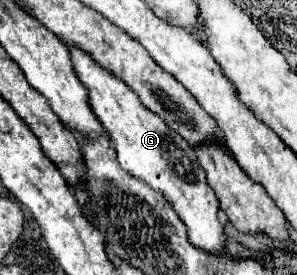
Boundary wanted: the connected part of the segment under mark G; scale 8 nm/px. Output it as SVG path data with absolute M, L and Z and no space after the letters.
M67 45L73 69L87 89L89 97L89 107L97 115L99 123L105 127L107 135L111 137L119 163L125 171L133 173L135 177L143 179L151 189L161 191L167 201L173 205L175 213L183 219L187 225L187 235L193 245L203 247L207 251L219 251L223 253L223 225L217 221L217 211L219 211L219 201L213 193L213 189L205 181L205 171L199 165L195 151L191 145L177 133L173 131L161 117L151 113L129 89L127 83L123 83L119 77L115 77L109 69L101 67L91 53L83 53L77 45Z

